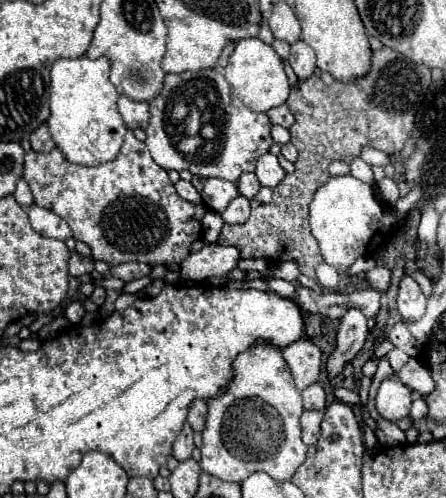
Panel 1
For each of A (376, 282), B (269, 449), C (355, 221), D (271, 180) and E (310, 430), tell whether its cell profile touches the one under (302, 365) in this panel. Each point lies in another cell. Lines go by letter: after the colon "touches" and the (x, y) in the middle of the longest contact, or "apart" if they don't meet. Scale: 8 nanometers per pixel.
A: apart
B: touches (290, 370)
C: apart
D: apart
E: apart

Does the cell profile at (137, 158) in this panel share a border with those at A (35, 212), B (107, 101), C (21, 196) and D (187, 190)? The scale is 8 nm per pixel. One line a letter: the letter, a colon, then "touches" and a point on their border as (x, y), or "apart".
A: touches (57, 216)
B: touches (92, 165)
C: touches (29, 188)
D: touches (184, 198)

